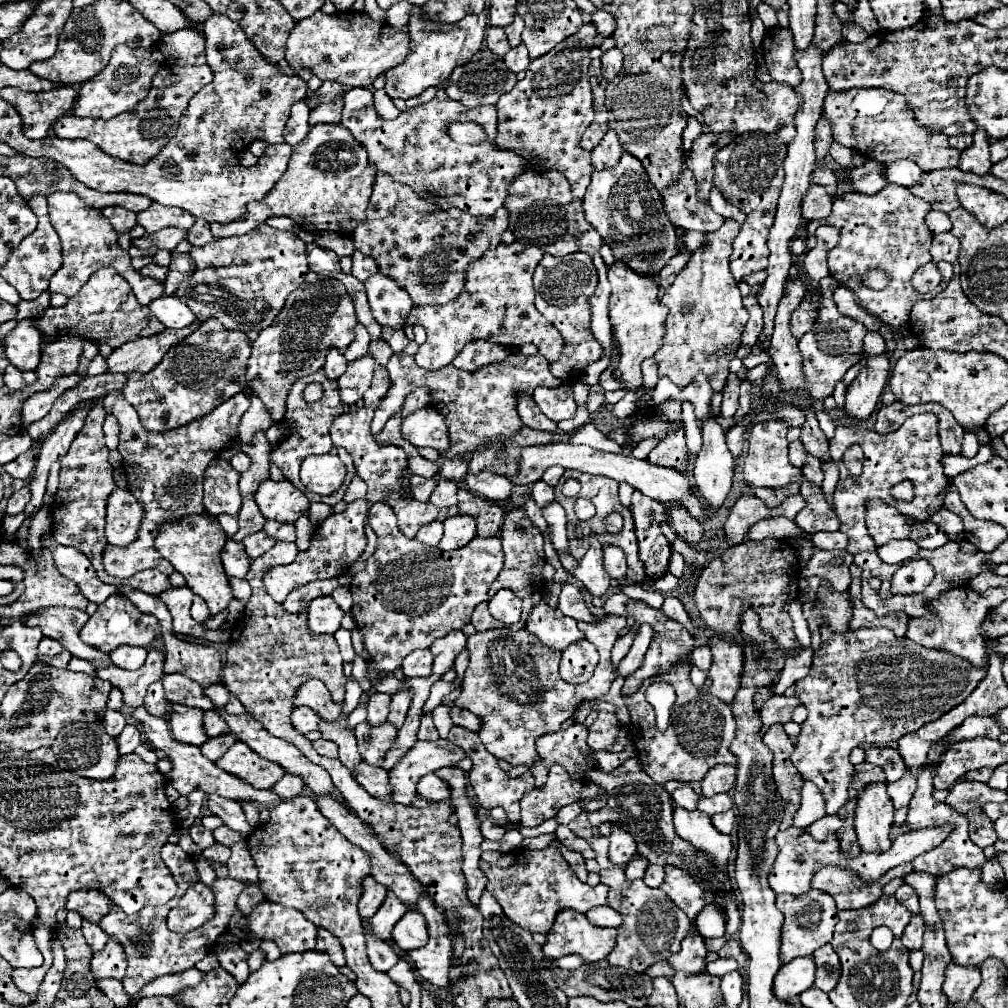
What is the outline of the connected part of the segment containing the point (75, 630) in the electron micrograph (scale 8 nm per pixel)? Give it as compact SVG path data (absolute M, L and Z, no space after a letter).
M45 607L25 617L27 627L39 627L45 637L57 639L71 655L85 659L89 663L109 663L109 655L85 645L79 639L81 625L89 619L89 615L81 609L69 607Z

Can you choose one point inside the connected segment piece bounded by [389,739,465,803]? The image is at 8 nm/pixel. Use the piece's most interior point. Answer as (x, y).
(425, 756)

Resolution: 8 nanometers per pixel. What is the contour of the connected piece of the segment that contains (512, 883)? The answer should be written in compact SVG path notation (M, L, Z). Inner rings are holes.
M519 847L501 855L495 863L481 861L481 871L487 877L485 889L493 893L497 903L503 907L503 913L531 933L547 933L555 923L557 911L573 909L577 913L587 913L597 905L607 905L609 887L603 883L595 887L581 883L557 847L547 847L541 851Z

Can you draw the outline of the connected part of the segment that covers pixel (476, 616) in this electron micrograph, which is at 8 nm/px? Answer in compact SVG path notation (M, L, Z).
M479 603L473 611L473 617L471 617L471 623L477 631L487 631L491 627L499 627L499 623L489 615L487 611L487 603Z

